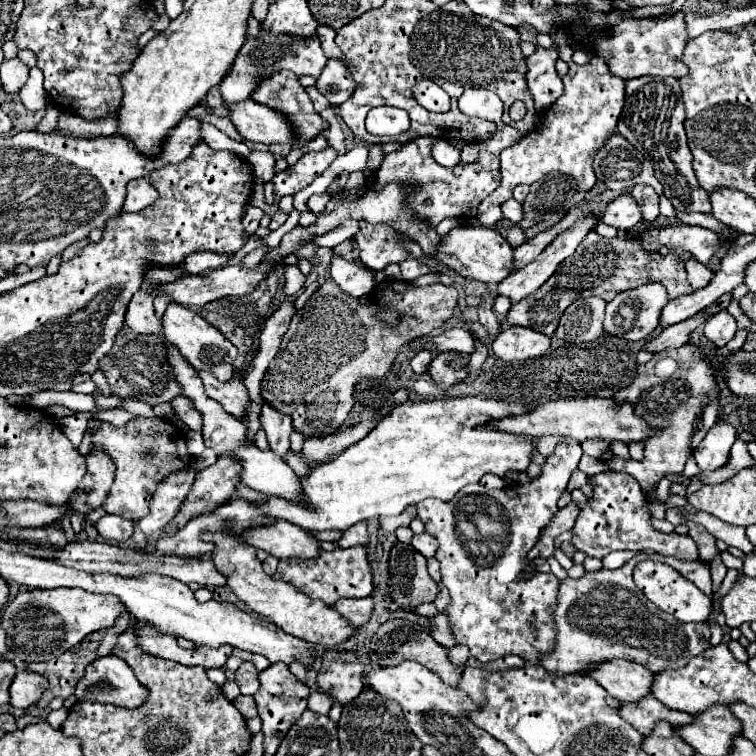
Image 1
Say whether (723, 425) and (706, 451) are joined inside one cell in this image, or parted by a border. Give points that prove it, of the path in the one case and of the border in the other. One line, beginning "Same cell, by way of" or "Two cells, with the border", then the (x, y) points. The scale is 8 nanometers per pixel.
Same cell, by way of (707, 451)

